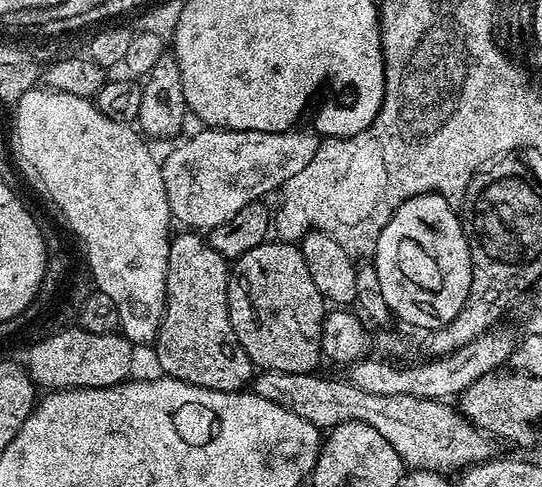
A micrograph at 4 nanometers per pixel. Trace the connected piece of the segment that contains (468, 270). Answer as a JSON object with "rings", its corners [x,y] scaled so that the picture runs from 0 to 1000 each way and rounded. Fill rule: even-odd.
{"rings":[[[771,396],[753,407],[723,441],[723,450],[701,474],[697,497],[686,507],[686,538],[701,573],[710,620],[736,659],[749,667],[766,667],[777,680],[792,680],[834,663],[863,614],[871,581],[871,540],[867,538],[867,497],[852,466],[839,423],[810,396]]]}

